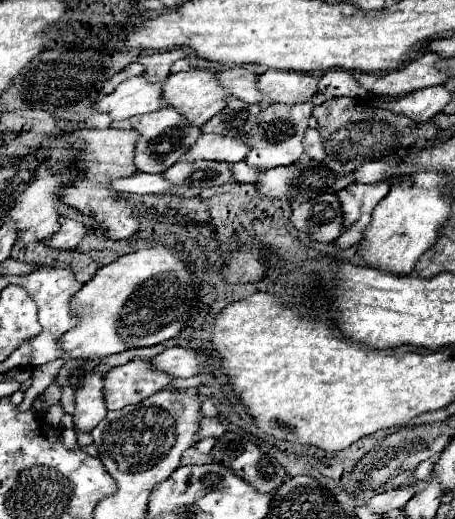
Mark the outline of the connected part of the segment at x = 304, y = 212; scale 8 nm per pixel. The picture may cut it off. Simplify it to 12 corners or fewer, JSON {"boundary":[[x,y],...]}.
{"boundary":[[323,193],[291,213],[295,229],[331,243],[343,229],[335,193]]}

